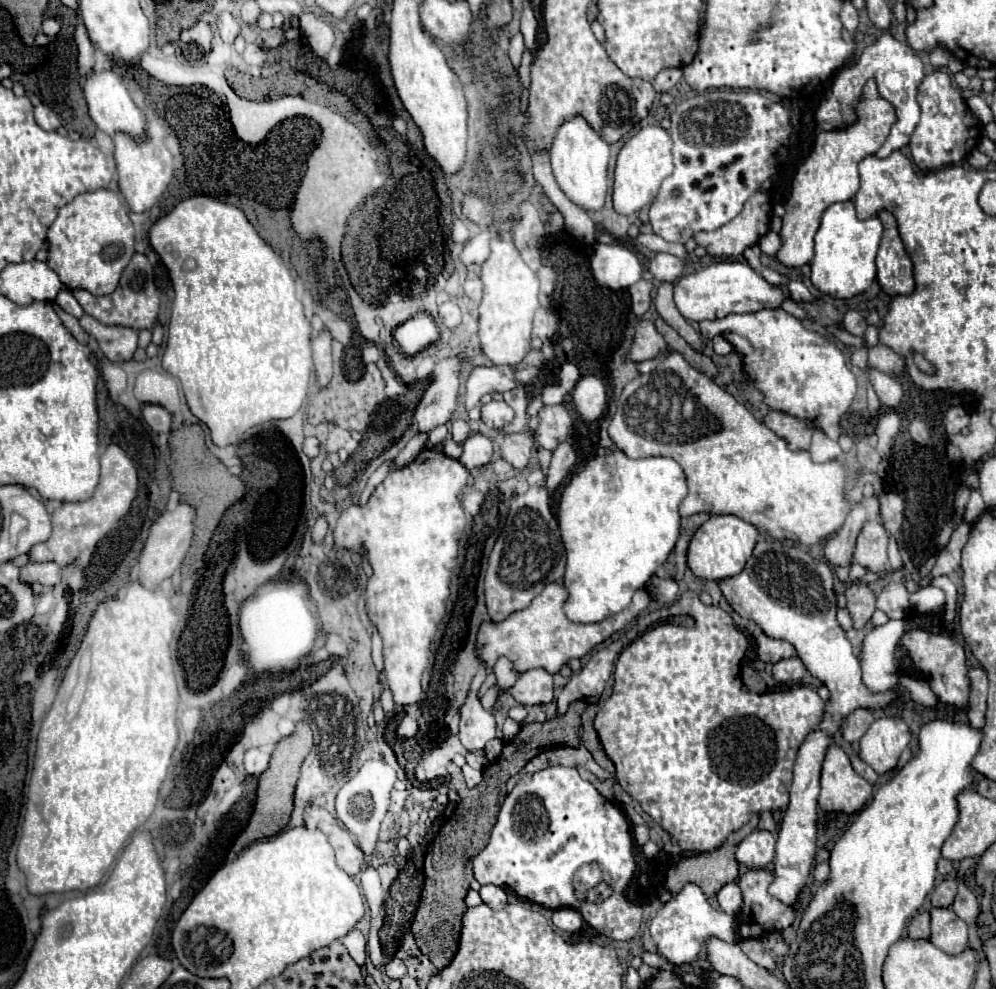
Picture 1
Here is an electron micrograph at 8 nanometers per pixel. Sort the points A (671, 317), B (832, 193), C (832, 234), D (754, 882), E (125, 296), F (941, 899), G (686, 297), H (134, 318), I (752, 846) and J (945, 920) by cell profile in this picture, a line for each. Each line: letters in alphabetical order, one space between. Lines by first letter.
A
B
C
D
E H
F
G
I
J

